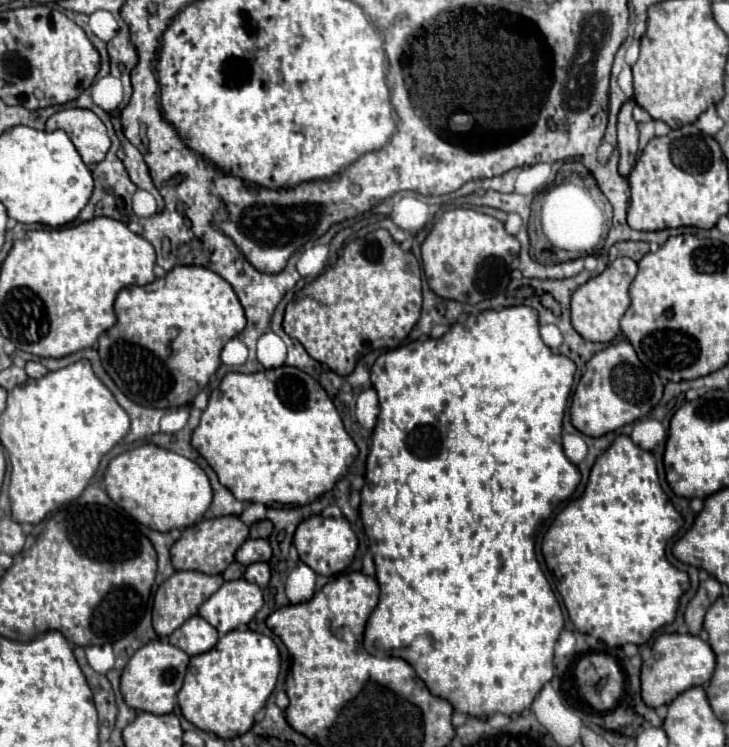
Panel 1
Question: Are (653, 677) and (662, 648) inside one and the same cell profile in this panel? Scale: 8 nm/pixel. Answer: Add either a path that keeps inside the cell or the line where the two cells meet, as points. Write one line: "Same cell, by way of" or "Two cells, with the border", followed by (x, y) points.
Same cell, by way of (666, 662)

